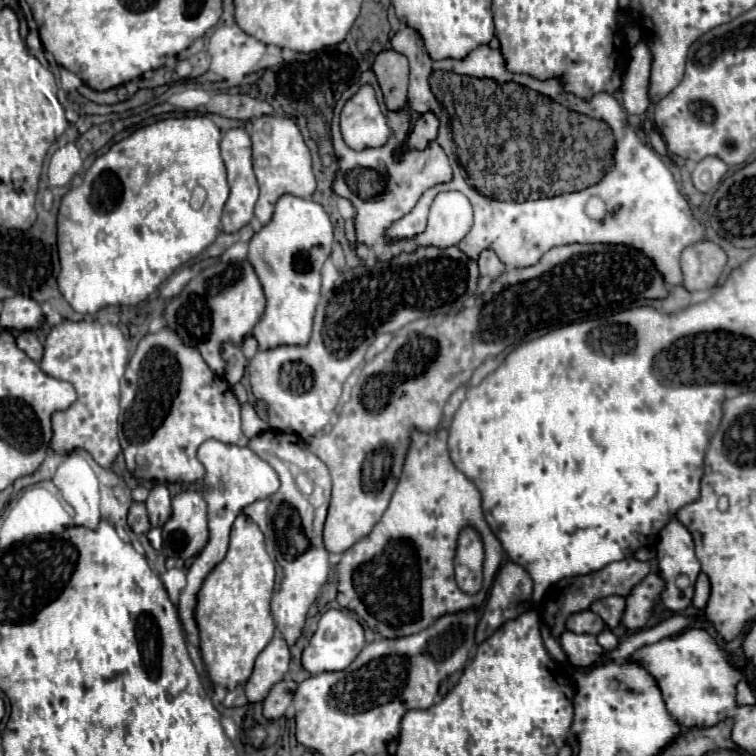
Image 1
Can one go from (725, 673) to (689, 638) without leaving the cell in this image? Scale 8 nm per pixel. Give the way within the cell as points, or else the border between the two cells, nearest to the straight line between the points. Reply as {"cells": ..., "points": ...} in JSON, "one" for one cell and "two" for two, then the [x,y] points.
{"cells":"one","points":[[713,668]]}

